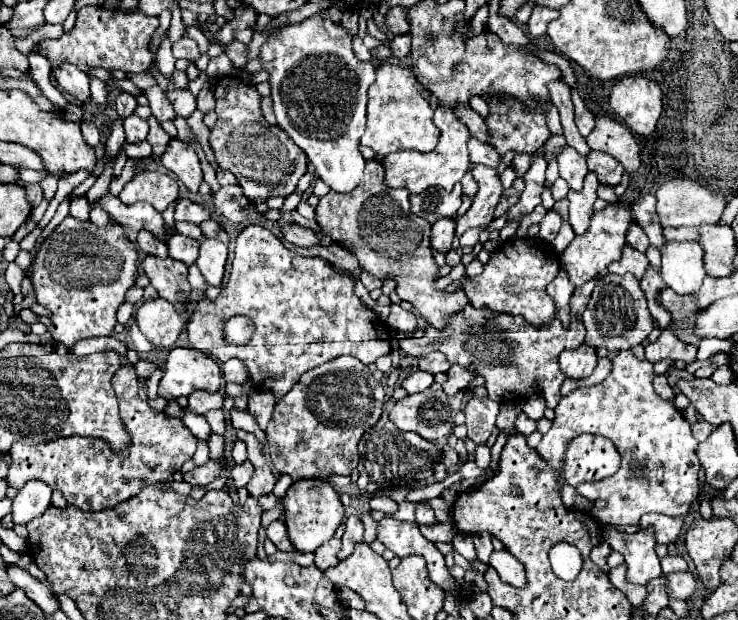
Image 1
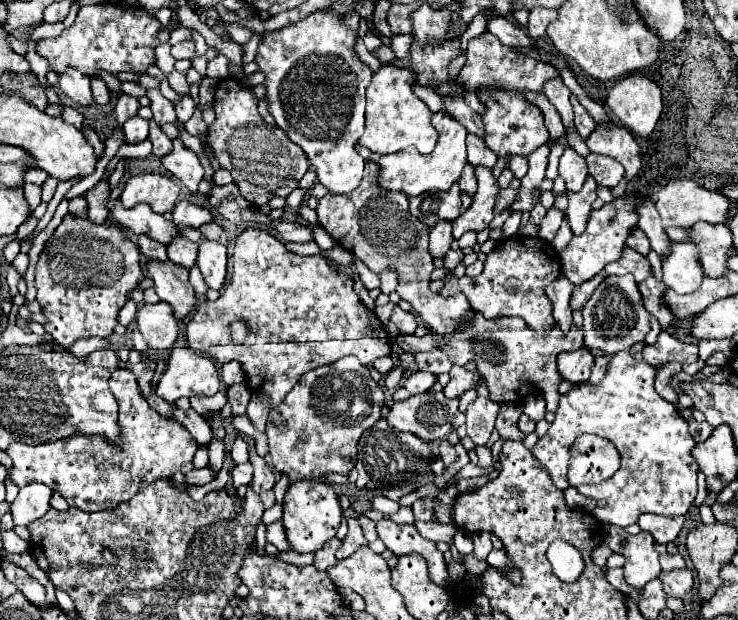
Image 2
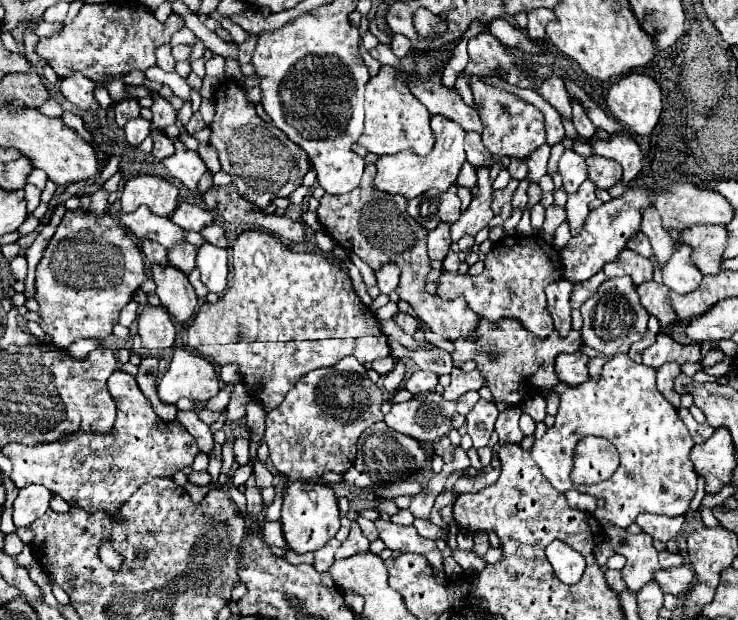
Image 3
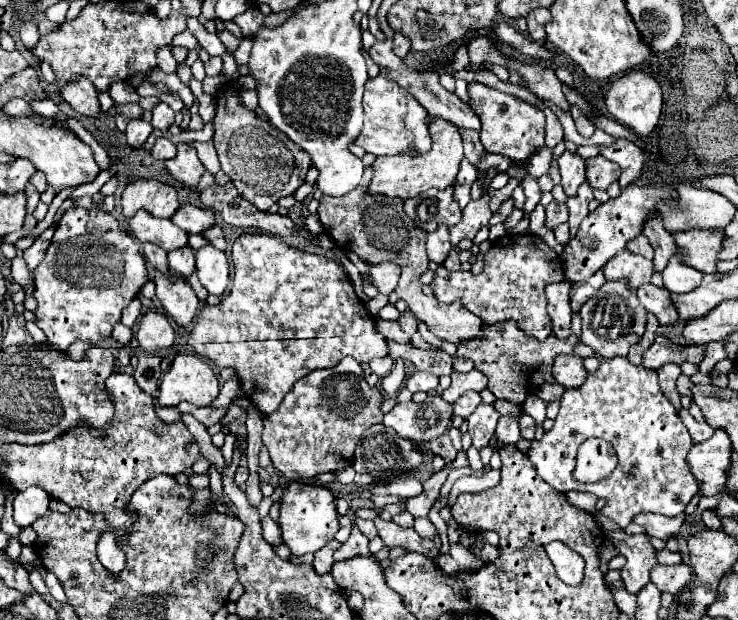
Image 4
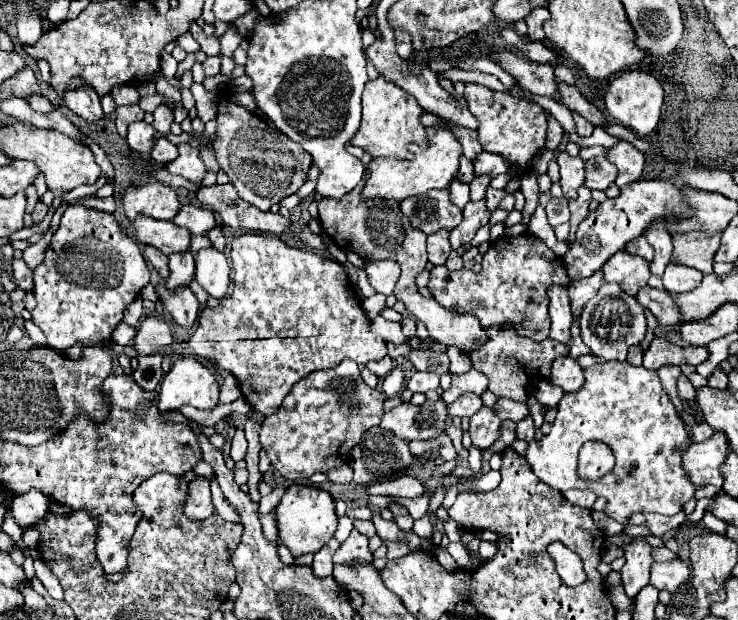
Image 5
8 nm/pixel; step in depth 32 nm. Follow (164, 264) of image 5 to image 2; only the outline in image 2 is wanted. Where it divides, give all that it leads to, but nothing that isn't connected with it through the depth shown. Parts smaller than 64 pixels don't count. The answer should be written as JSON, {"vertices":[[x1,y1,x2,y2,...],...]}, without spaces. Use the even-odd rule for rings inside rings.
{"vertices":[[148,236,138,238,138,248,148,260,160,260,160,262,166,260,166,246,162,246,160,242,154,242]]}

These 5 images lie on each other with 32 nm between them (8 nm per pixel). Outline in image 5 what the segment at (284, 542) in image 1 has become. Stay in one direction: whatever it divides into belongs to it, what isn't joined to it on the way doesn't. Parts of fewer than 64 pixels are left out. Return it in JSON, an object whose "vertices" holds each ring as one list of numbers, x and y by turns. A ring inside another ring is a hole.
{"vertices":[[258,512,258,518,260,518,260,522,262,522,262,528,264,528,266,538,278,542,278,528,276,528,274,516,272,516,272,514,260,514,260,512]]}

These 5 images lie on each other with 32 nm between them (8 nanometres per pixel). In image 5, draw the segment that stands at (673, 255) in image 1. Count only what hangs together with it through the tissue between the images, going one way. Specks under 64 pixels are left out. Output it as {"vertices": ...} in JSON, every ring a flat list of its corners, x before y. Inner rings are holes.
{"vertices":[[668,264,666,272,662,276,664,288,672,294,682,294,682,292,690,292,692,288,696,288,702,280,702,272,696,268,688,268,688,266,680,266,680,264]]}

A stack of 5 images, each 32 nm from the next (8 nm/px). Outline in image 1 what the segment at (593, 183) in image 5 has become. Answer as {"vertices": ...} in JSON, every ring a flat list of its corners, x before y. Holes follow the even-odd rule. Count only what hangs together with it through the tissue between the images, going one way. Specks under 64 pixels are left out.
{"vertices":[[590,152,586,156,586,162,588,162,588,170,596,174,600,184,606,184,606,186,620,184,624,168,616,158,602,154,602,152]]}

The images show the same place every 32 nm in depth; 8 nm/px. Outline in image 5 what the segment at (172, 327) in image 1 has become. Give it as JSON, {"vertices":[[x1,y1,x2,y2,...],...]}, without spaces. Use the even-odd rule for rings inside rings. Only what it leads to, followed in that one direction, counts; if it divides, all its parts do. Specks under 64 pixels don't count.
{"vertices":[[148,316,138,324,138,334,134,338,134,350,142,356,150,356,156,352,156,346,166,346,172,344,172,332,170,324,164,318,158,316]]}

